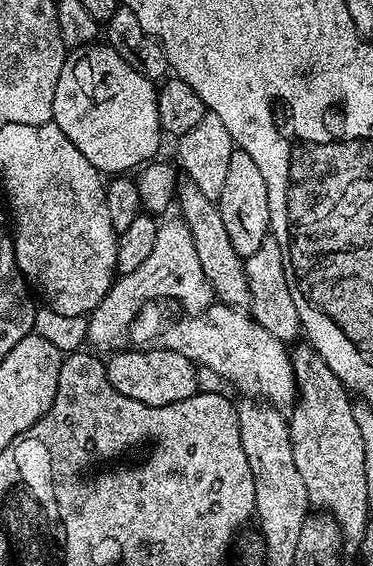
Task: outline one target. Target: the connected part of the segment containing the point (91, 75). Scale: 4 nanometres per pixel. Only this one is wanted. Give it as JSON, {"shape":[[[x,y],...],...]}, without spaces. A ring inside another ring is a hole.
{"shape":[[[108,44],[97,45],[74,46],[65,54],[65,63],[55,84],[52,123],[59,127],[63,136],[67,136],[67,140],[71,140],[71,144],[75,144],[75,148],[79,148],[79,152],[83,152],[83,156],[87,156],[89,163],[102,175],[121,176],[136,171],[158,157],[157,149],[163,139],[159,124],[158,87],[154,79],[135,72],[135,68],[131,68],[131,64],[127,64],[127,60],[123,60],[123,56],[119,56],[119,52],[115,52]]]}

